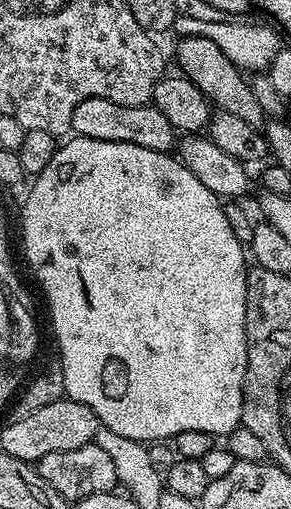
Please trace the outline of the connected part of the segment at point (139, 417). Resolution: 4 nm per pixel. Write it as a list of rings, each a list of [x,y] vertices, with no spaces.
[[[75,136],[63,143],[56,147],[53,162],[30,181],[31,189],[23,200],[23,252],[51,307],[51,328],[59,343],[57,360],[64,372],[66,399],[89,406],[89,410],[97,414],[100,425],[113,430],[113,434],[121,434],[121,438],[140,442],[170,441],[181,434],[181,430],[205,430],[210,436],[226,438],[233,429],[240,427],[243,418],[249,271],[245,246],[237,234],[233,234],[233,226],[229,226],[226,207],[220,197],[215,196],[209,186],[203,185],[197,174],[190,172],[174,155],[129,142],[101,142],[84,136]]]

